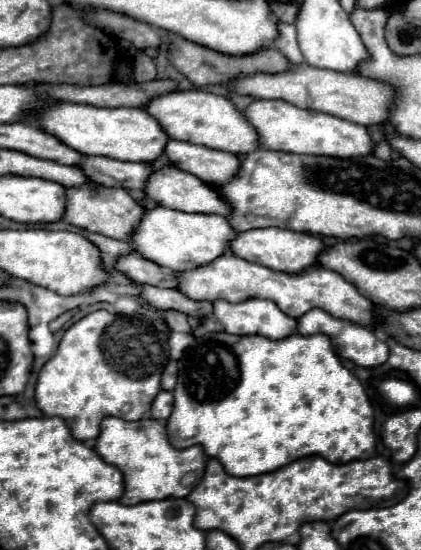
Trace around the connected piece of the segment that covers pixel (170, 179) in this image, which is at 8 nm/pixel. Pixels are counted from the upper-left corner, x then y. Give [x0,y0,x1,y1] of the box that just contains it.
[143,166,231,216]

